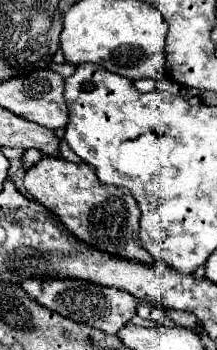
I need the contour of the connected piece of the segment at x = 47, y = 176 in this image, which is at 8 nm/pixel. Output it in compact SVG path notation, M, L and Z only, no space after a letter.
M42 157L24 177L26 191L52 213L58 215L62 225L80 241L114 253L118 257L154 263L154 257L140 245L138 219L140 209L126 187L104 185L88 163L70 163L62 157Z

